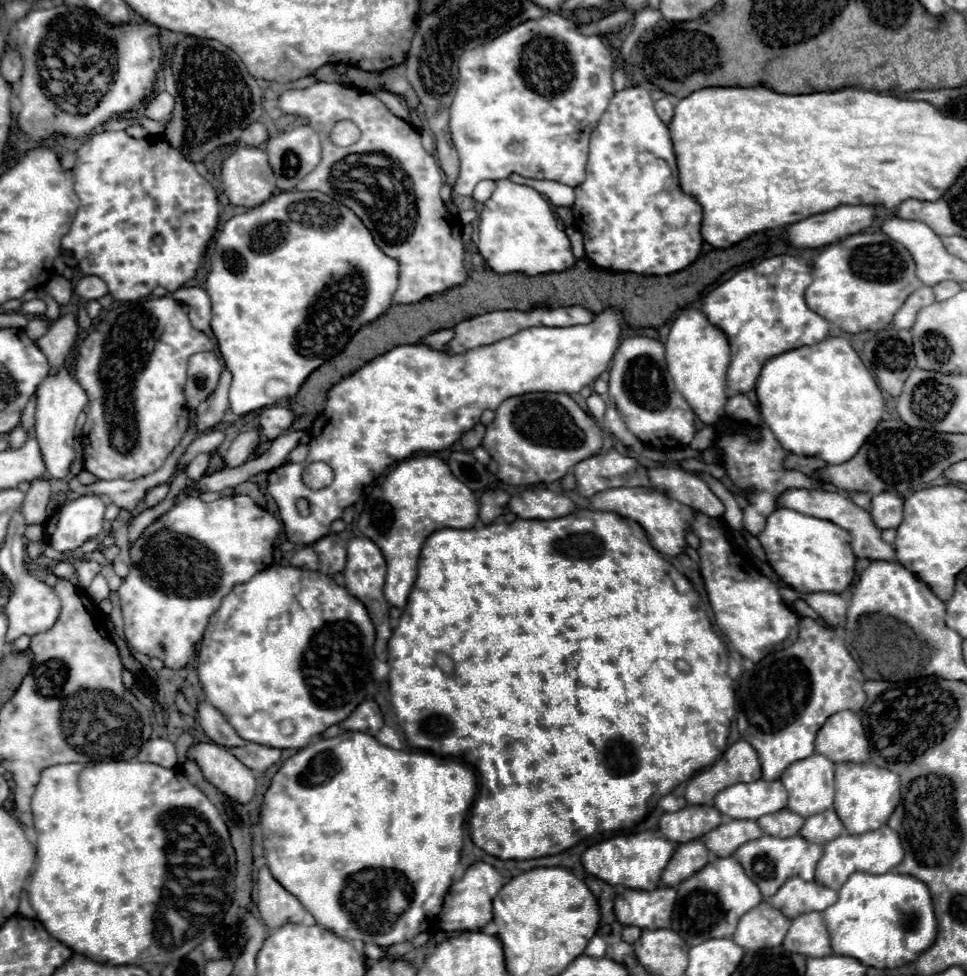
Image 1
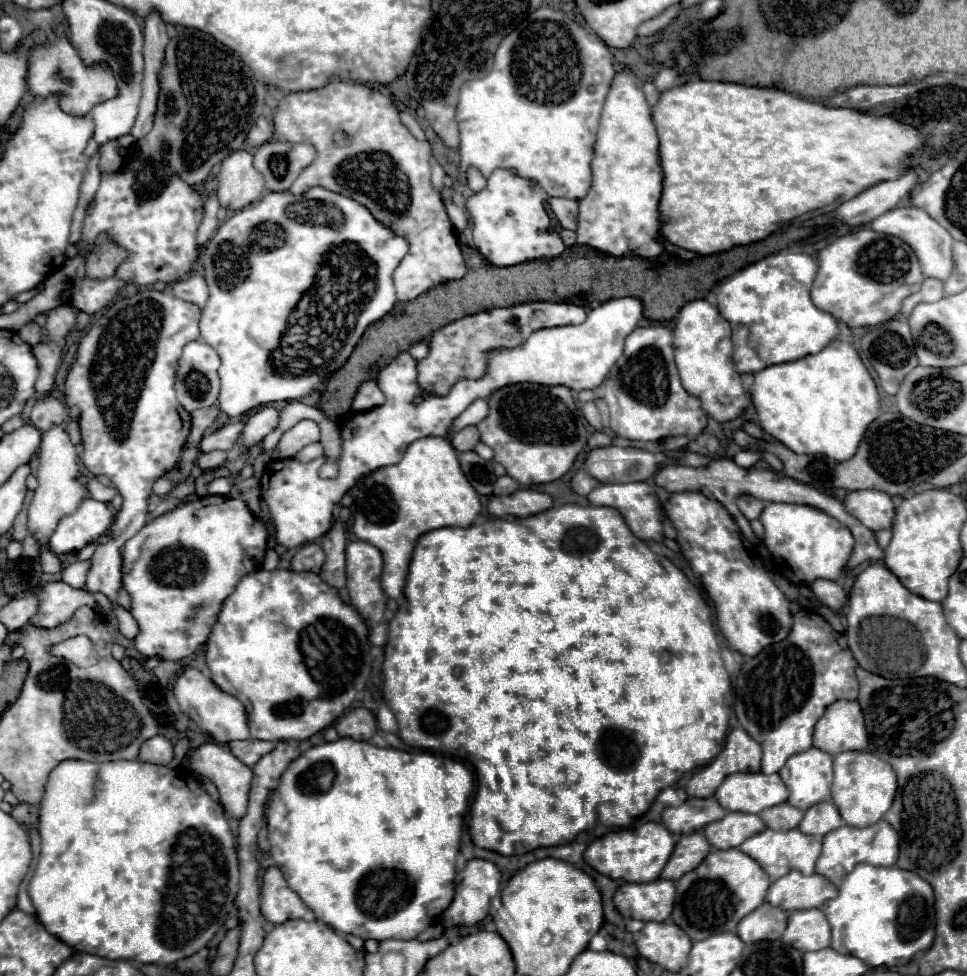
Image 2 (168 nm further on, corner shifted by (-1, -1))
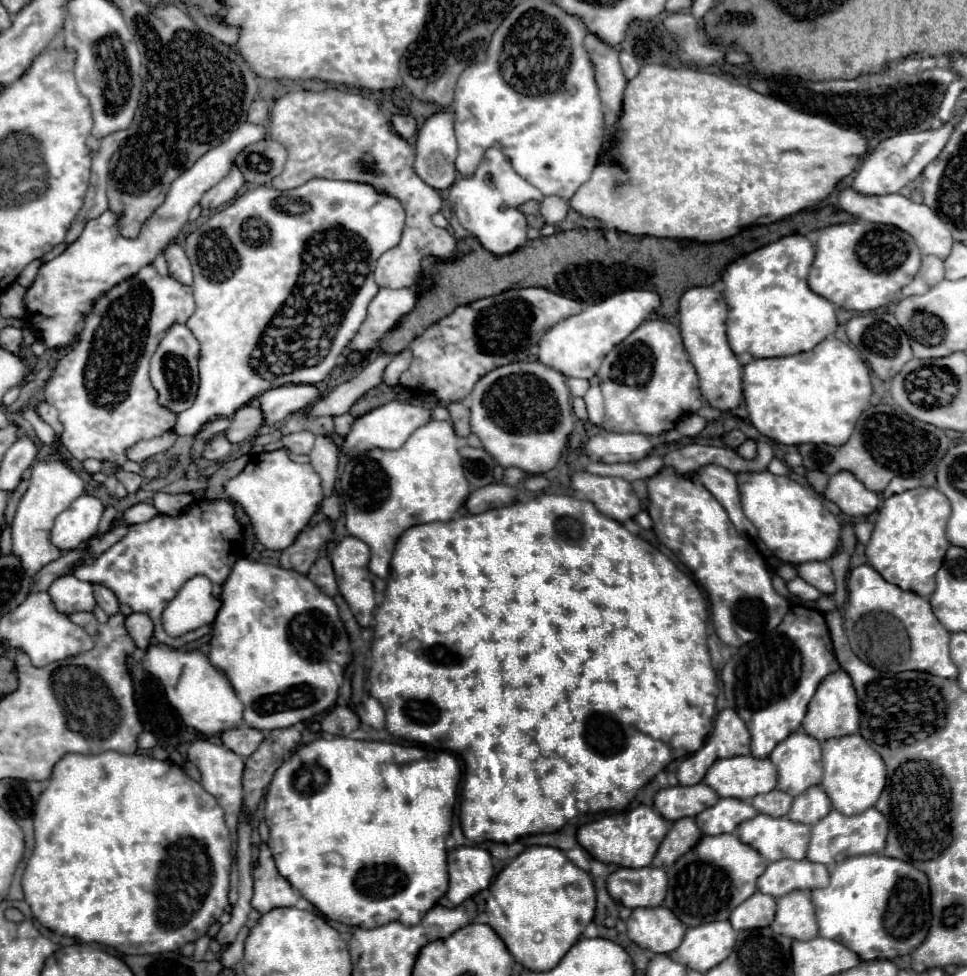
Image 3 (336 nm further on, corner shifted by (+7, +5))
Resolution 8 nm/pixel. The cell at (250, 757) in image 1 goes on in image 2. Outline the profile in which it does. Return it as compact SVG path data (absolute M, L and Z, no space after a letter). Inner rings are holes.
M235 740L227 744L229 750L247 766L253 766L261 756L271 752L275 748L275 742L265 742L265 740Z

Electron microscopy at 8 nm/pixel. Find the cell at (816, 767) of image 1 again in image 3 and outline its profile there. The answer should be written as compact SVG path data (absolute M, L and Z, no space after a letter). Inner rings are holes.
M793 732L769 758L777 766L781 792L797 796L821 782L821 744L805 732Z

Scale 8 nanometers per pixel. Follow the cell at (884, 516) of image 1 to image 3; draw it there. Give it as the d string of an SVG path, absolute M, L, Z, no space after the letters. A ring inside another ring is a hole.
M837 472L831 476L825 496L847 516L869 516L879 506L879 496L867 490L851 472Z

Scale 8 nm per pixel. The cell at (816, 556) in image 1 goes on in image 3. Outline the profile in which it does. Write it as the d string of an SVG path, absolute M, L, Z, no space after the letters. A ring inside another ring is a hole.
M769 470L757 474L737 474L741 486L741 504L745 516L753 522L765 546L787 564L829 560L839 546L839 520L823 502L787 476L775 476Z

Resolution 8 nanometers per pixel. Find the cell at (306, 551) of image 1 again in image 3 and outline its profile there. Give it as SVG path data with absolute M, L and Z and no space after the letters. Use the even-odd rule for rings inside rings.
M321 522L313 528L305 528L297 540L281 552L281 566L307 574L311 564L317 560L319 548L333 538L333 528L327 522Z

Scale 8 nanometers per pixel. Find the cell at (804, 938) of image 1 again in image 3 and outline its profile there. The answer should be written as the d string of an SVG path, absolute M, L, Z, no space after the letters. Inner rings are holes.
M795 890L793 894L785 894L785 898L779 898L771 930L775 934L783 934L793 940L815 938L819 928L817 928L815 908L811 904L811 894Z

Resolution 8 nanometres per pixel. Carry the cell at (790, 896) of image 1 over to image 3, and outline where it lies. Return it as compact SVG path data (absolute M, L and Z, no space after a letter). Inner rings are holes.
M777 860L767 866L763 876L757 880L757 888L763 894L781 898L793 890L815 890L829 884L829 872L821 864L809 860Z

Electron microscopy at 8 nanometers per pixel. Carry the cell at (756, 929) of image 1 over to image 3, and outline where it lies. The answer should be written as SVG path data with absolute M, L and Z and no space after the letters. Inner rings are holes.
M755 892L749 900L739 904L731 916L729 922L733 930L753 930L753 928L767 928L773 922L777 902L773 896Z

